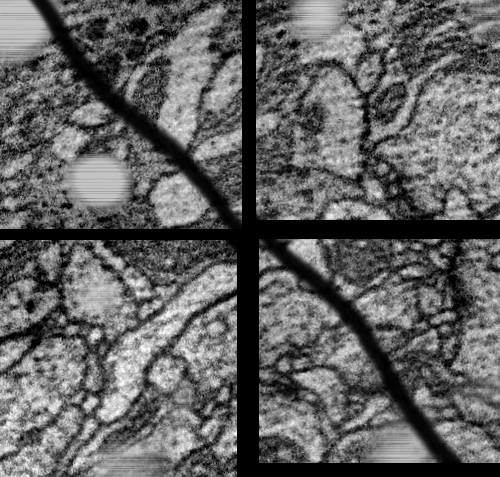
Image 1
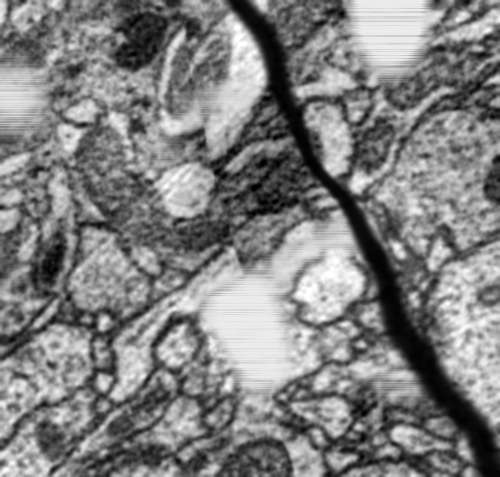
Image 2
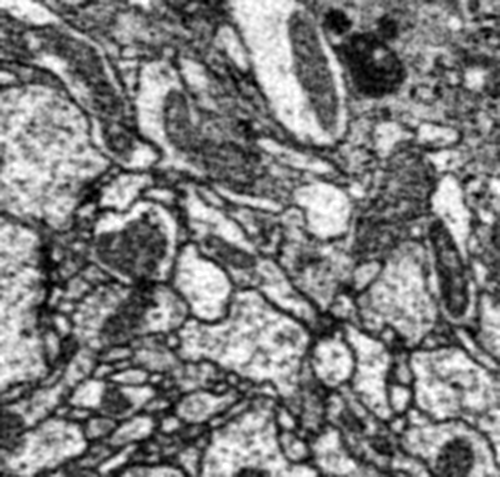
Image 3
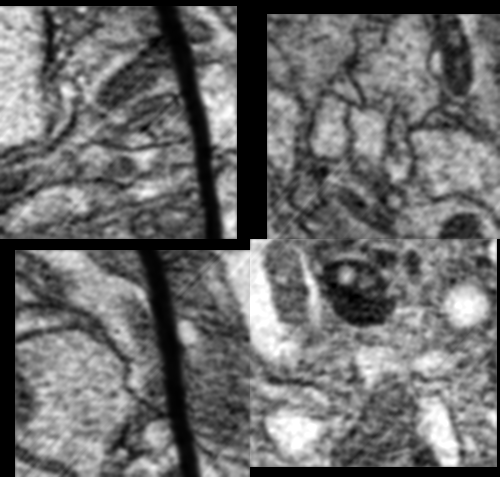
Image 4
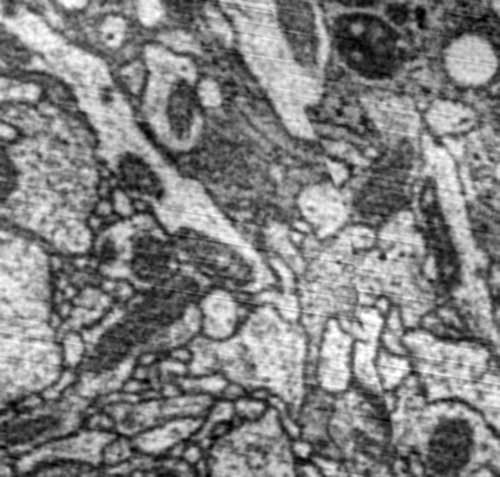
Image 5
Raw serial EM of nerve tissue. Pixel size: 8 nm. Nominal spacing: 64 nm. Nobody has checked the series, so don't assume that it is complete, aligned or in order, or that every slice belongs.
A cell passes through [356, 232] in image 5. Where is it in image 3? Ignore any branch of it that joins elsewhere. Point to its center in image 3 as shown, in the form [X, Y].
[367, 272]

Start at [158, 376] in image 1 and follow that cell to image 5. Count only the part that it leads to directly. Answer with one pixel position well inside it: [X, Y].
[333, 368]

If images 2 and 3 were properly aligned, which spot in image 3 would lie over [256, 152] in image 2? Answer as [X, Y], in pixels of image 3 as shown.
[261, 143]

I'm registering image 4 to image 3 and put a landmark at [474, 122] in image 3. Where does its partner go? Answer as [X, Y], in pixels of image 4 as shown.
[464, 351]

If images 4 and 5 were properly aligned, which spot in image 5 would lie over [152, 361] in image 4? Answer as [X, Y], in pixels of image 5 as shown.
[117, 133]

